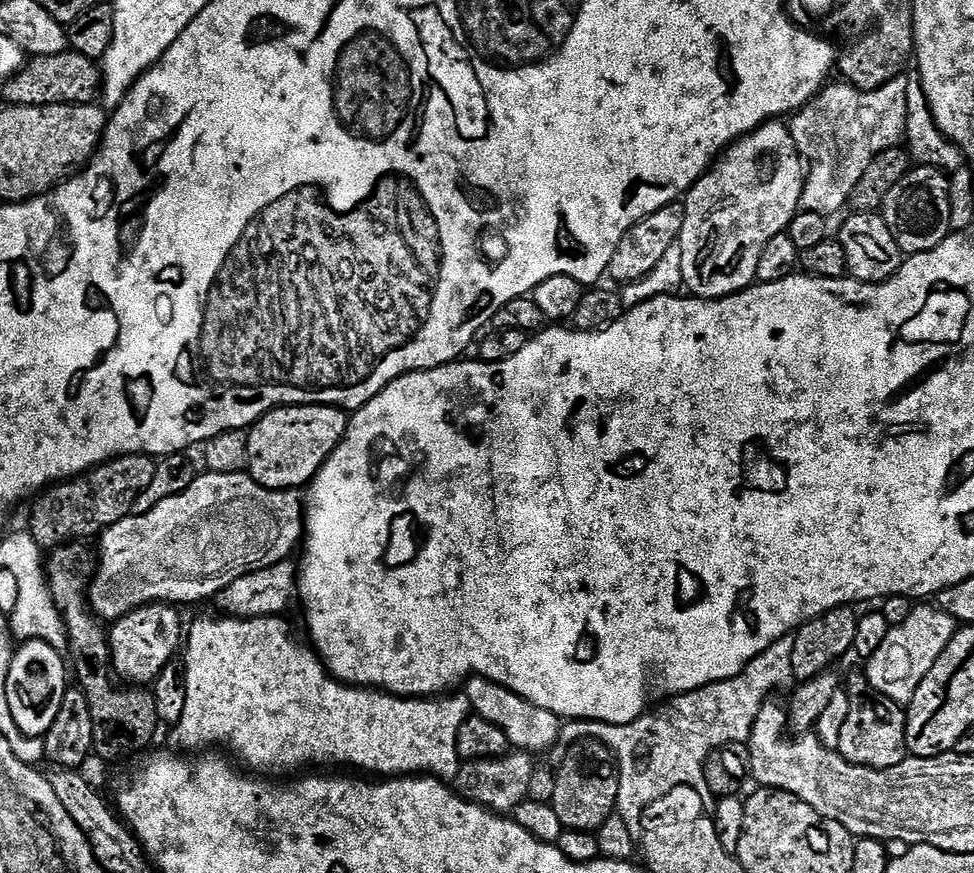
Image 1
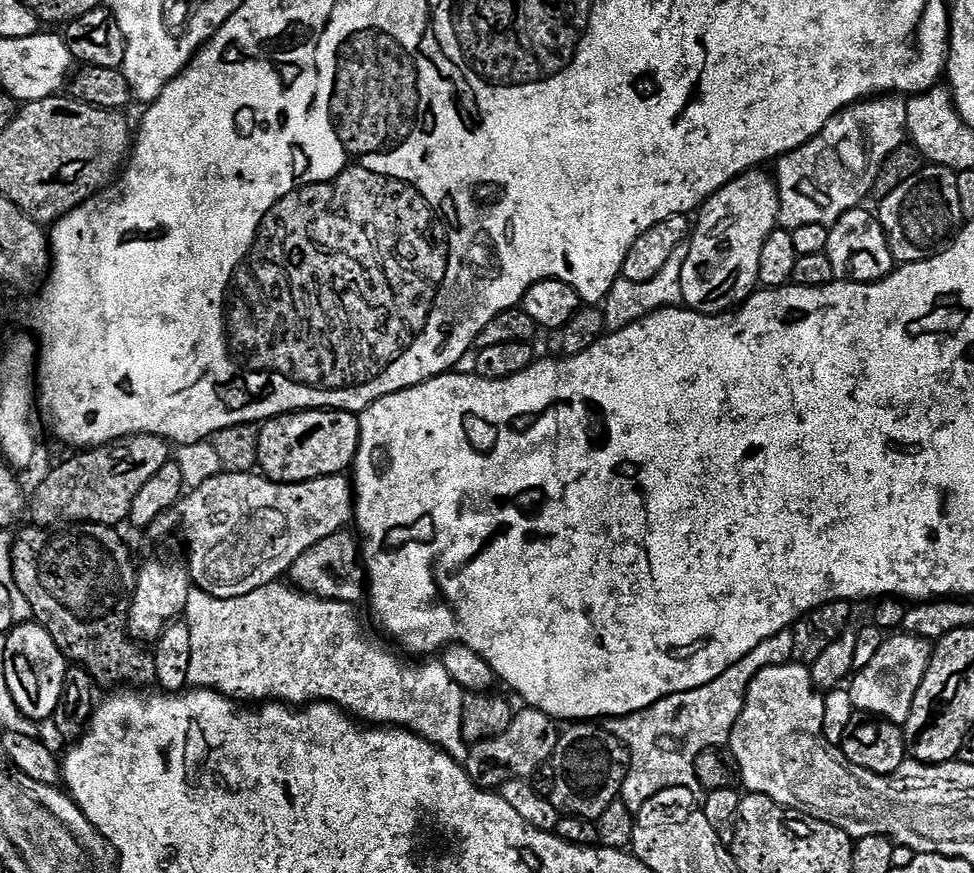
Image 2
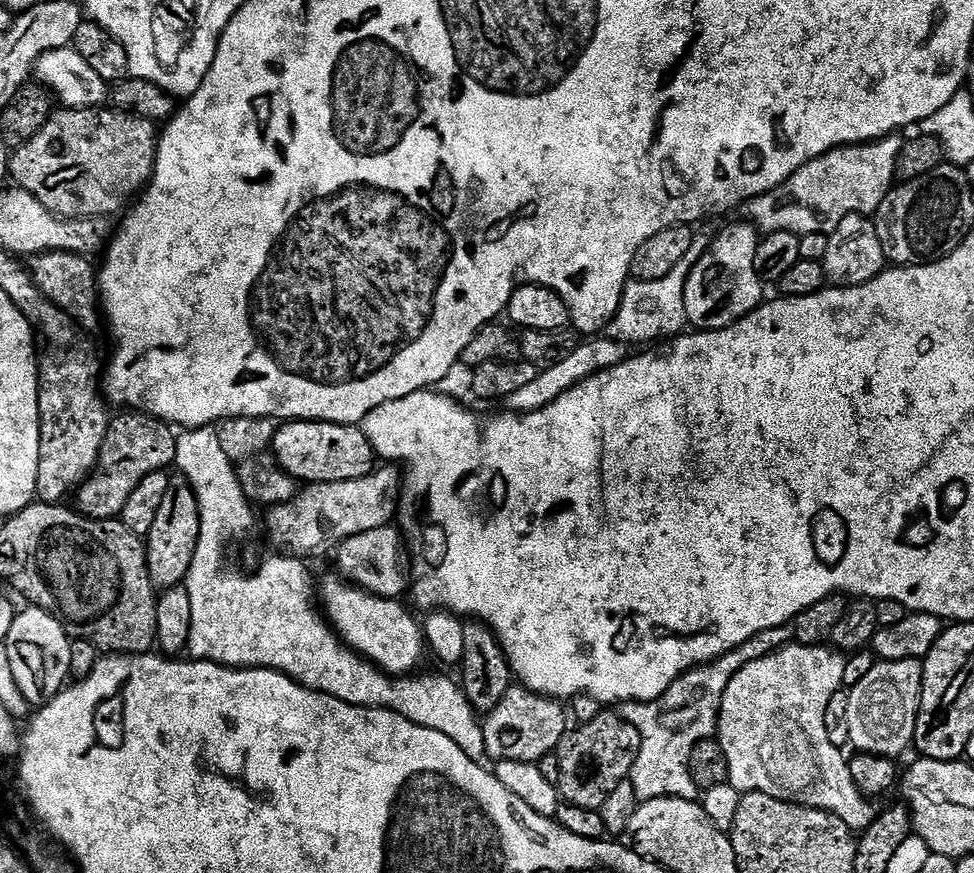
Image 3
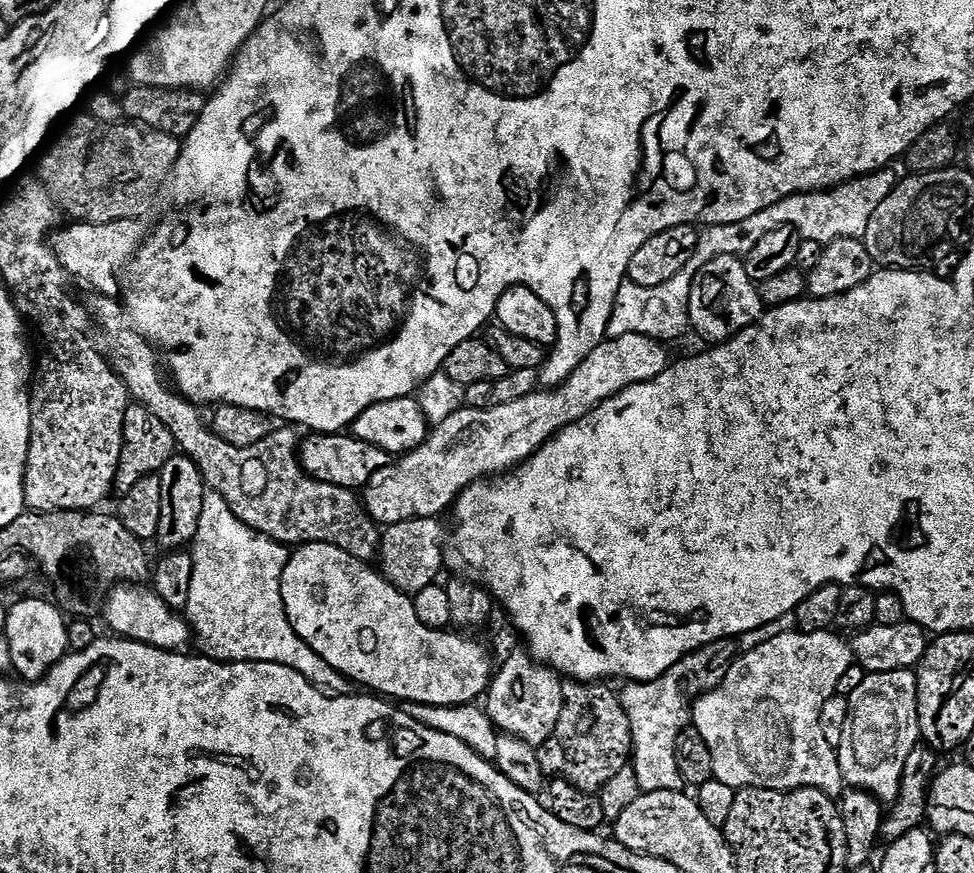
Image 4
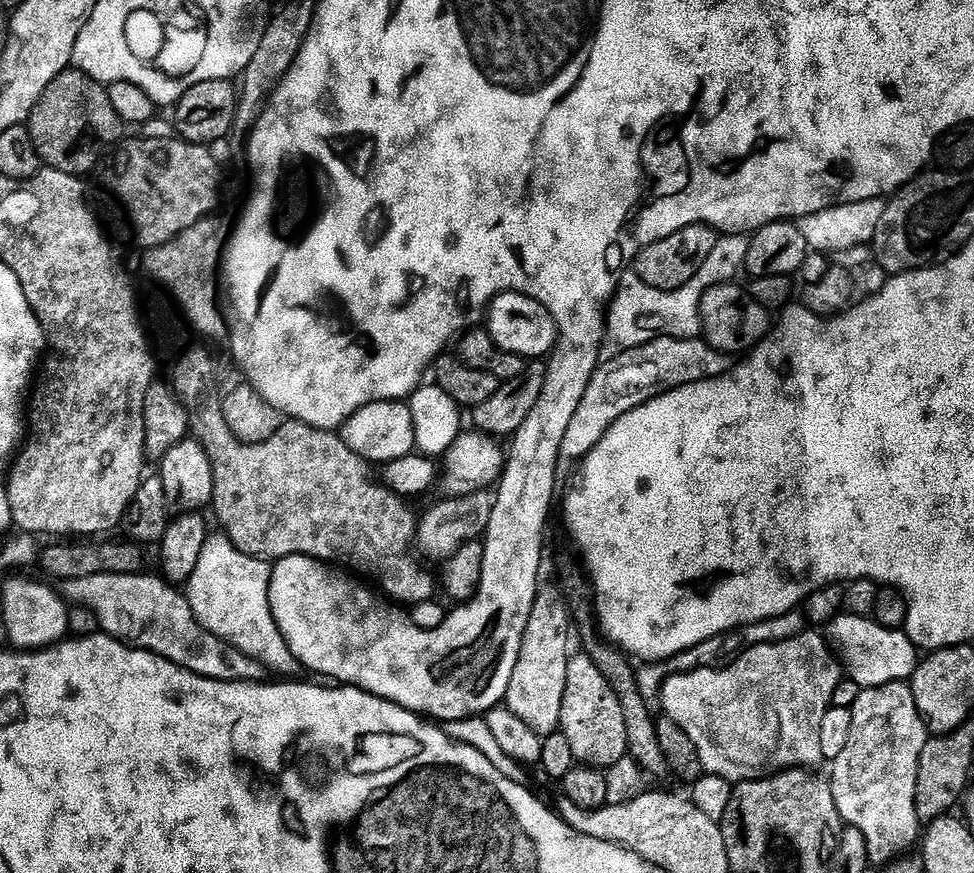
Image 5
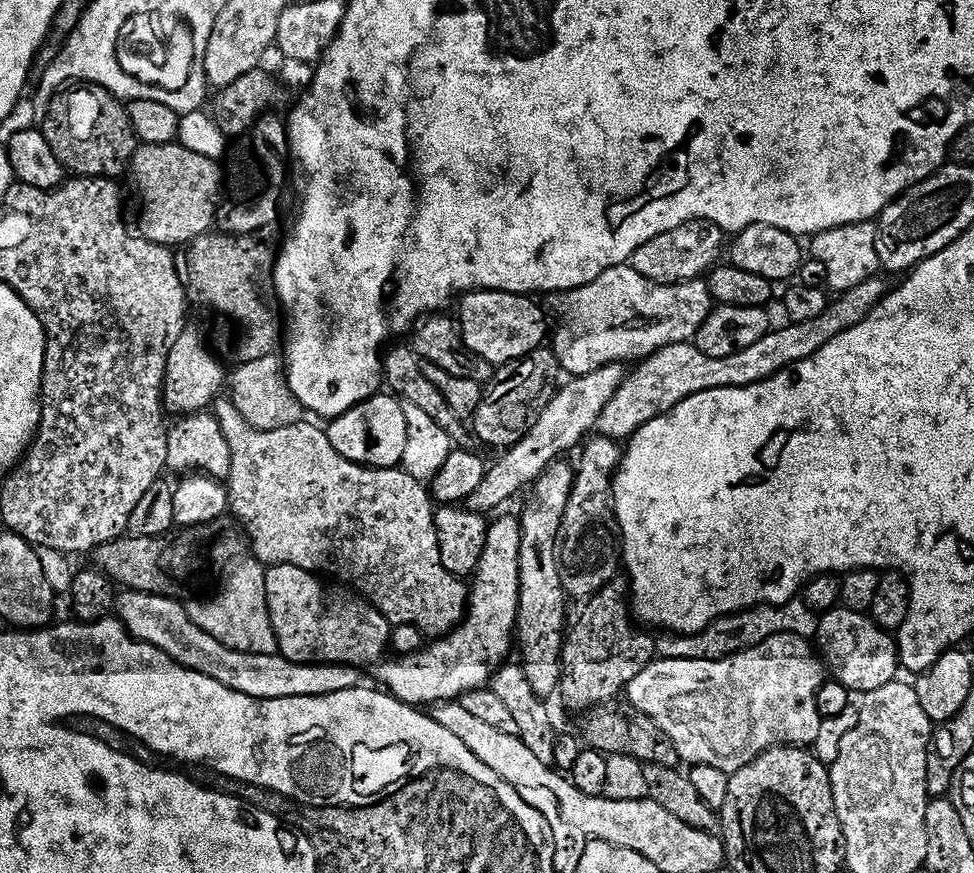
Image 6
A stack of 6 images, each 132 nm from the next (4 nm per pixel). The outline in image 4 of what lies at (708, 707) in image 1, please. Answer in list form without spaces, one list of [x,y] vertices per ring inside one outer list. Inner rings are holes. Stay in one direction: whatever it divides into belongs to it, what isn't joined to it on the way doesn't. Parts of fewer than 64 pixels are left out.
[[[795,615],[783,616],[758,630],[726,640],[716,640],[684,656],[666,674],[656,680],[628,682],[619,689],[620,704],[630,718],[632,727],[632,751],[638,784],[645,792],[679,792],[685,787],[678,770],[676,747],[680,737],[692,724],[692,706],[700,696],[713,692],[726,678],[730,666],[739,656],[762,646],[770,638],[778,638],[787,632],[797,631]]]

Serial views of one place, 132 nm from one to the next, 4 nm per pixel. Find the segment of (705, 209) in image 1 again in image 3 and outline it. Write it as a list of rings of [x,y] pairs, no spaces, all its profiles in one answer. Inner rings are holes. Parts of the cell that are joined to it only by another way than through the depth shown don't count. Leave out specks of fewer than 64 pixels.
[[[751,223],[732,224],[702,254],[684,291],[688,324],[701,332],[717,332],[746,318],[765,303],[766,285],[754,270],[758,232]]]

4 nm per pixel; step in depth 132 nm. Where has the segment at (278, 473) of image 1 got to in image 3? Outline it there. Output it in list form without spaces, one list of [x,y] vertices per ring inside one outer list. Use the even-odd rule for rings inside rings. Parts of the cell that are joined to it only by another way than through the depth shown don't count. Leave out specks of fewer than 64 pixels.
[[[290,420],[281,423],[276,429],[270,452],[284,473],[305,485],[346,482],[350,478],[362,478],[374,468],[374,453],[363,427],[331,424],[325,420]]]

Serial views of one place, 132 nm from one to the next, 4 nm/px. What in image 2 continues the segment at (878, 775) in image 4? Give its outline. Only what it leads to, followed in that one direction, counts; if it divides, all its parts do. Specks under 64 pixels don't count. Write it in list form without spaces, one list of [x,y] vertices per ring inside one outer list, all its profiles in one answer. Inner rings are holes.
[[[889,635],[870,664],[851,677],[850,691],[855,711],[860,714],[868,712],[864,714],[903,726],[910,718],[915,695],[931,665],[933,645],[933,641],[924,640],[920,636]]]

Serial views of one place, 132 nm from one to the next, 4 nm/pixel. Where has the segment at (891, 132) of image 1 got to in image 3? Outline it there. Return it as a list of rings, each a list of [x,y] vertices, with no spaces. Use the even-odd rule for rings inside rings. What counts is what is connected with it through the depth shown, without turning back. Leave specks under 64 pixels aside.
[[[893,134],[867,146],[849,146],[811,160],[790,179],[750,201],[751,223],[761,233],[794,232],[797,236],[831,233],[848,216],[871,217],[882,206],[896,180],[896,163],[904,140]]]

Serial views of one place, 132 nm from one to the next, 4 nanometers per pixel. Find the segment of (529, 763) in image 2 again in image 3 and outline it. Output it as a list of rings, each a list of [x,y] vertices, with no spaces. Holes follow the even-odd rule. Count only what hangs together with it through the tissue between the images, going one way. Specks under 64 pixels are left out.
[[[513,686],[506,690],[506,696],[494,710],[487,713],[484,725],[484,755],[489,761],[509,760],[510,762],[530,762],[540,764],[543,756],[551,757],[562,738],[568,735],[570,723],[568,716],[564,713],[565,705],[561,701],[550,696],[539,696],[537,692],[531,692],[523,686]]]

